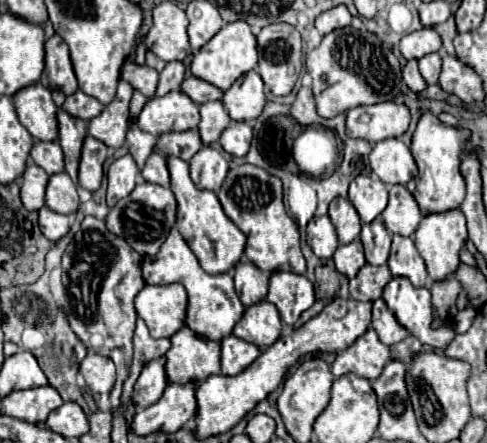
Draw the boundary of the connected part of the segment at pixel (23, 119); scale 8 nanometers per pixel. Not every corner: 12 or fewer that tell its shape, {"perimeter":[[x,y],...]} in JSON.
{"perimeter":[[40,82],[12,96],[36,140],[56,140],[56,104]]}

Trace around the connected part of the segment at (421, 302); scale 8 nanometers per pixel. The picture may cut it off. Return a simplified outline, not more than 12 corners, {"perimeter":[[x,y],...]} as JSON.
{"perimeter":[[392,278],[382,296],[398,322],[442,352],[454,330],[432,330],[430,290]]}

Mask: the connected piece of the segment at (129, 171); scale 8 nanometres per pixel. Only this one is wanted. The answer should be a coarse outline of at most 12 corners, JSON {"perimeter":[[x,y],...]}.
{"perimeter":[[130,154],[108,170],[108,208],[134,190],[138,168]]}

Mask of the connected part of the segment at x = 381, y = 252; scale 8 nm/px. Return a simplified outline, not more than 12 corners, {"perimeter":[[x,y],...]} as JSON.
{"perimeter":[[384,222],[362,226],[360,238],[368,264],[388,260],[392,234]]}

